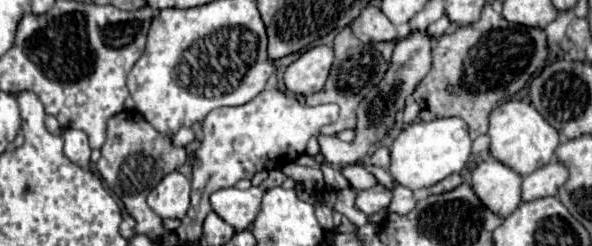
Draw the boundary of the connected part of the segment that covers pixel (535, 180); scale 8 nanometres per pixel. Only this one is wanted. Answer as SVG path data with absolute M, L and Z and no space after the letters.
M551 160L547 166L531 172L523 178L521 184L521 200L531 202L545 196L557 196L561 184L565 184L569 172L559 160Z

